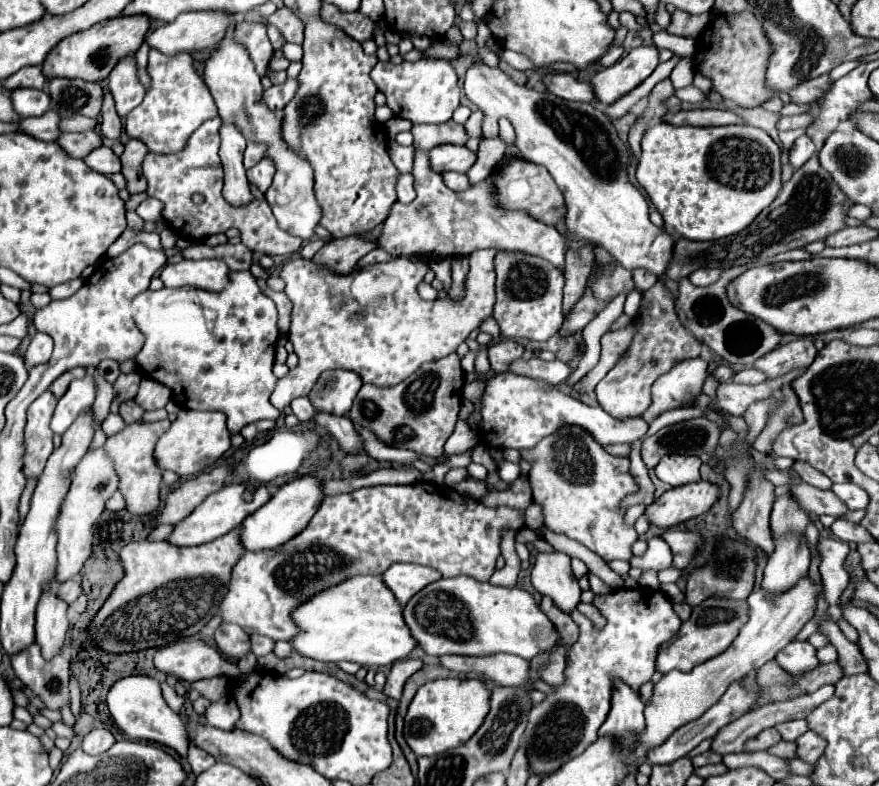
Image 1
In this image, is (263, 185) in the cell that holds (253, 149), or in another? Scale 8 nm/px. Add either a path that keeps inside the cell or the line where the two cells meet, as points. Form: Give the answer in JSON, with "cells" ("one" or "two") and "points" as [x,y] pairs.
{"cells":"two","points":[[246,170],[250,170],[250,168],[256,166],[256,164],[258,164],[258,162],[260,162],[260,160],[262,160],[262,158],[264,157]]}

